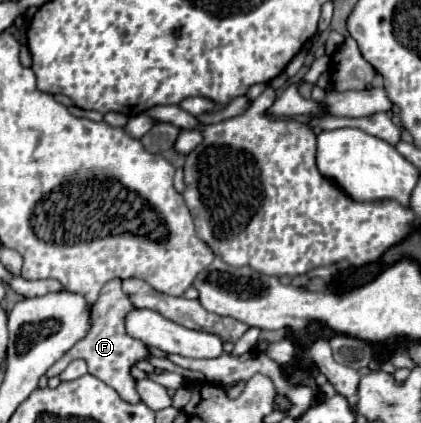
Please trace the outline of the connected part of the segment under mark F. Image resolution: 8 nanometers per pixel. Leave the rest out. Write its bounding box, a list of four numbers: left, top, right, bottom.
[46,278,148,404]

